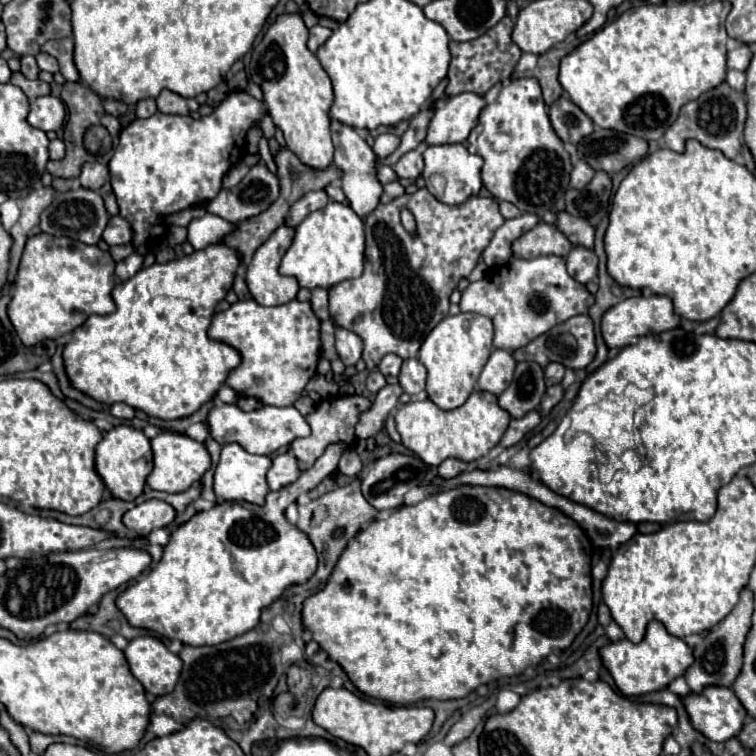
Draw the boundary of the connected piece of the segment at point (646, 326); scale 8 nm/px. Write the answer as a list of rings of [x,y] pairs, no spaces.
[[[651,295],[651,297],[631,297],[625,299],[617,305],[613,305],[605,315],[603,315],[603,323],[601,323],[601,333],[603,339],[607,343],[607,347],[615,347],[621,349],[629,343],[633,343],[635,339],[643,337],[643,335],[657,335],[663,331],[669,331],[673,327],[679,325],[679,315],[675,315],[673,311],[673,303],[669,297],[665,295]]]

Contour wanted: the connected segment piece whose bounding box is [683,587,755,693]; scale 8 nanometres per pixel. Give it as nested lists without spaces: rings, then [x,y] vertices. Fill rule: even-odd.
[[[745,587],[741,591],[741,599],[737,603],[737,607],[723,619],[719,621],[705,637],[699,645],[693,647],[693,665],[685,671],[685,681],[691,687],[691,691],[699,693],[703,687],[707,685],[725,685],[731,687],[731,683],[735,681],[735,677],[741,671],[743,665],[743,643],[747,639],[747,633],[751,629],[751,617],[753,617],[753,591],[749,587]]]

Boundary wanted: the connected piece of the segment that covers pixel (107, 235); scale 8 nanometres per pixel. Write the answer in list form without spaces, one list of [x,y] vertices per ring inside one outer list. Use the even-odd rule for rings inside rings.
[[[121,215],[111,217],[109,225],[103,231],[103,241],[107,245],[127,245],[131,241],[131,237],[133,237],[133,231]]]

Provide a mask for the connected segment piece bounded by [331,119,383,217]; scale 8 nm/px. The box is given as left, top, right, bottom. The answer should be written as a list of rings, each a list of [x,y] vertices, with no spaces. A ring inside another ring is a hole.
[[[331,119],[331,137],[333,137],[333,145],[335,145],[335,165],[343,171],[341,177],[341,187],[343,193],[351,205],[351,209],[359,215],[365,217],[369,215],[377,203],[379,197],[383,193],[381,183],[375,179],[375,171],[377,171],[377,163],[375,163],[375,153],[373,149],[359,137],[359,133],[353,127],[347,127],[343,123],[339,123],[337,119]]]

